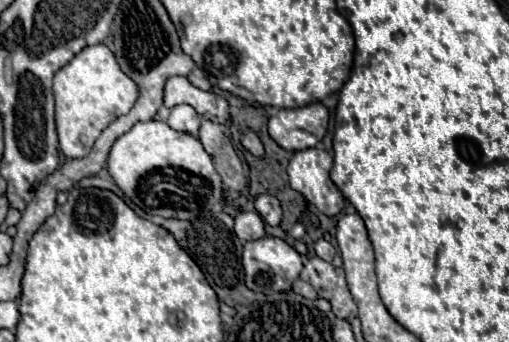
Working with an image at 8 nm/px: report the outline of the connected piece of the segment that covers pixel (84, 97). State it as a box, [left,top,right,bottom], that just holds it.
[54,46,138,158]

